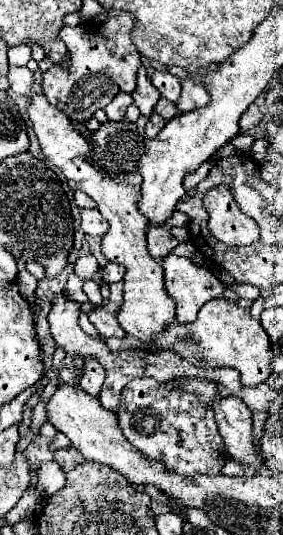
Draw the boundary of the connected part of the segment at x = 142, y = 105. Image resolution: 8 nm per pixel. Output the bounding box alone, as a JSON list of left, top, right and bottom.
[133,66,159,116]

